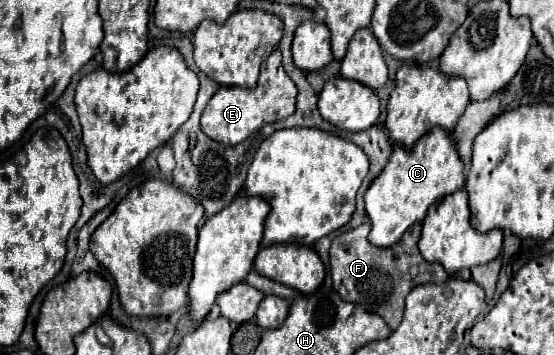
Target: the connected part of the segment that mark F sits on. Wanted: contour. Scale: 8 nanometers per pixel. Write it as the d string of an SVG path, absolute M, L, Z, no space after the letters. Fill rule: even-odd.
M367 223L339 235L329 249L333 289L341 295L341 299L353 301L355 305L369 309L371 313L385 317L387 325L395 331L403 319L405 295L415 285L443 283L445 279L449 279L447 271L439 263L427 263L421 257L417 249L419 233L421 233L421 223L415 223L405 231L403 239L391 247L371 245L367 241Z

